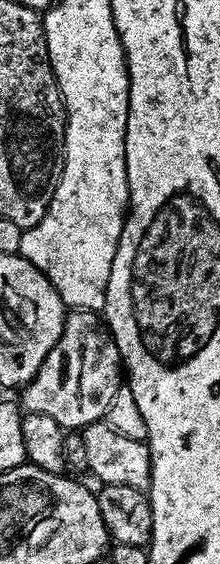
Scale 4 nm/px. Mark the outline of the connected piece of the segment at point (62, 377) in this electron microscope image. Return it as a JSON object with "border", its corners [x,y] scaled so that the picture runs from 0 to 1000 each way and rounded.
{"border":[[[323,550],[300,555],[277,596],[223,621],[223,628],[168,656],[168,663],[100,690],[95,716],[123,730],[223,734],[223,741],[241,741],[241,748],[259,748],[273,761],[286,762],[336,761],[355,745],[377,745],[373,748],[395,752],[441,750],[482,739],[505,715],[545,700],[541,681],[550,688],[564,667],[568,654],[559,640],[541,637],[523,601],[477,580],[455,555]]]}

